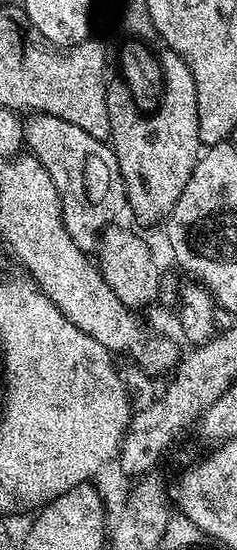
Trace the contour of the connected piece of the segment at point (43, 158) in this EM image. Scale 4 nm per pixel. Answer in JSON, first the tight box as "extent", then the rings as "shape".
{"extent":[24,112,128,253],"shape":[[[32,112],[24,122],[24,139],[27,149],[50,172],[54,188],[62,200],[62,216],[70,240],[74,240],[85,253],[95,251],[100,241],[100,233],[117,221],[120,213],[125,213],[128,197],[116,153],[105,139],[82,132],[78,124],[62,120],[58,116]]]}

